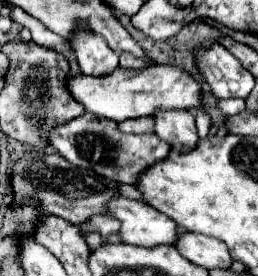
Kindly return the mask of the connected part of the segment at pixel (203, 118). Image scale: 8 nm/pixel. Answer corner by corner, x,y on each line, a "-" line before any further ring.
197,110
195,113
197,114
195,123
198,137
200,139
206,138
211,127
211,117
203,110

